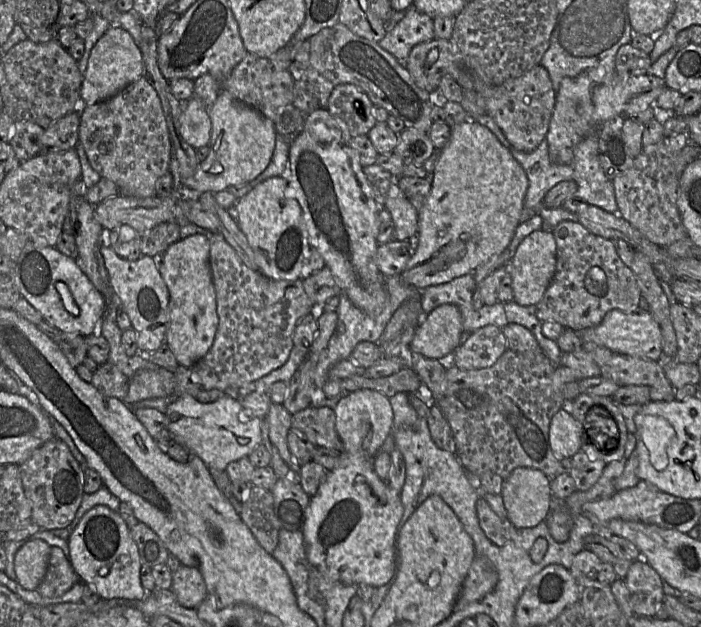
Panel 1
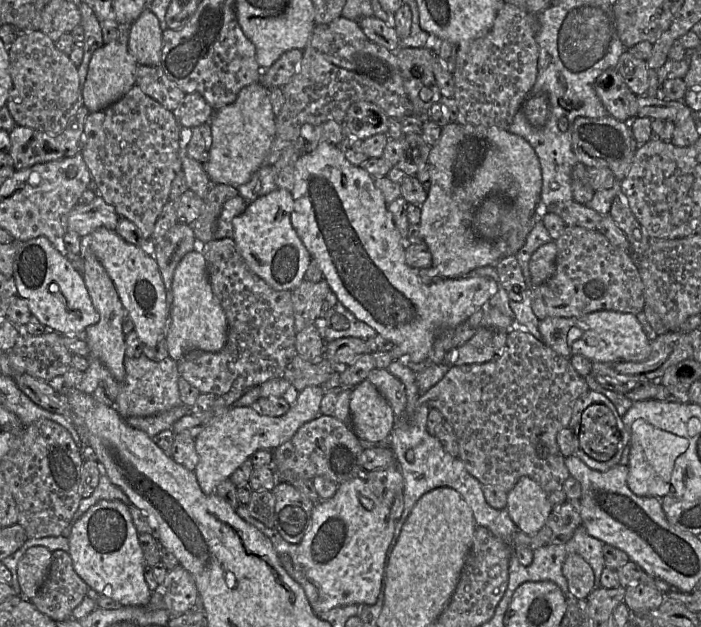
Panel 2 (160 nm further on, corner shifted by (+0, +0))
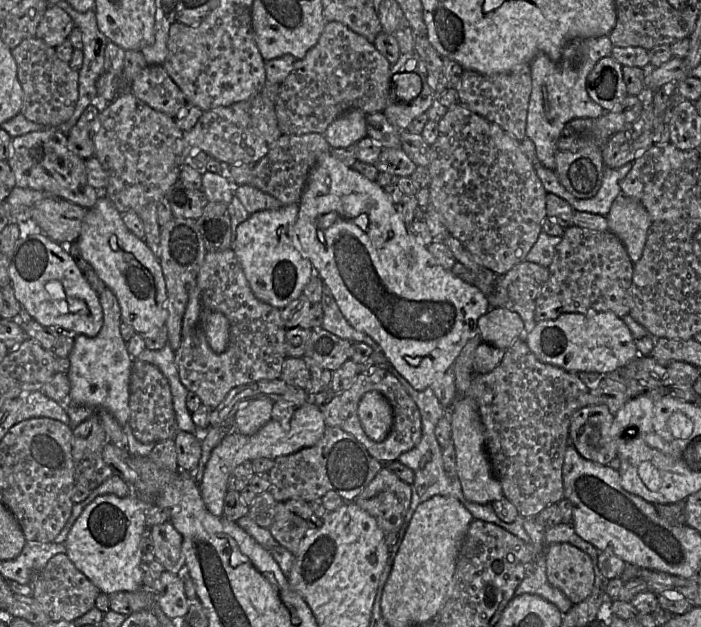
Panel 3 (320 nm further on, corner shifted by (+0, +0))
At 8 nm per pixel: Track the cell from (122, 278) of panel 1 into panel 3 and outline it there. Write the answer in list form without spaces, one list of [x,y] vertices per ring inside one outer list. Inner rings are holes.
[[[100,196],[95,205],[87,209],[76,243],[82,257],[116,296],[121,321],[130,325],[136,333],[157,332],[168,317],[162,267],[145,241],[125,226],[121,215],[109,198]]]

